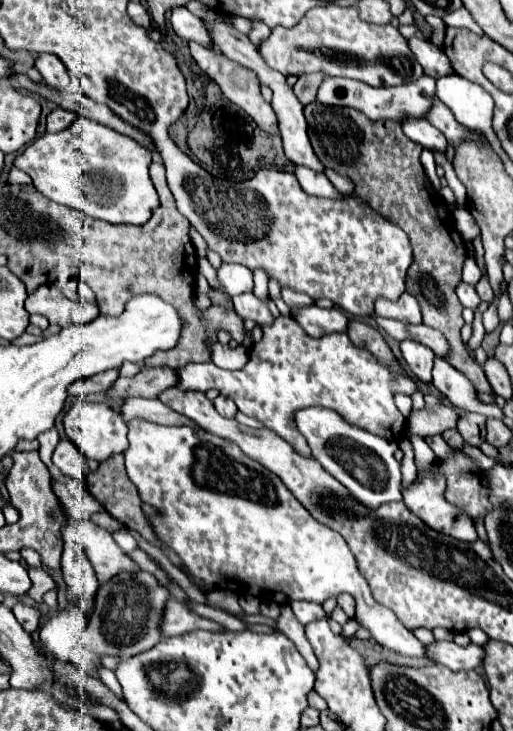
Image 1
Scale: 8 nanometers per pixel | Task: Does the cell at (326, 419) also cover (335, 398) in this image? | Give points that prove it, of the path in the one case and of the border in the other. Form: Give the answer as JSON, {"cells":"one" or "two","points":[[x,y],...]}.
{"cells":"two","points":[[313,457],[308,441],[296,426],[294,414],[298,410],[312,406],[329,408],[341,414],[348,422],[365,430]]}

